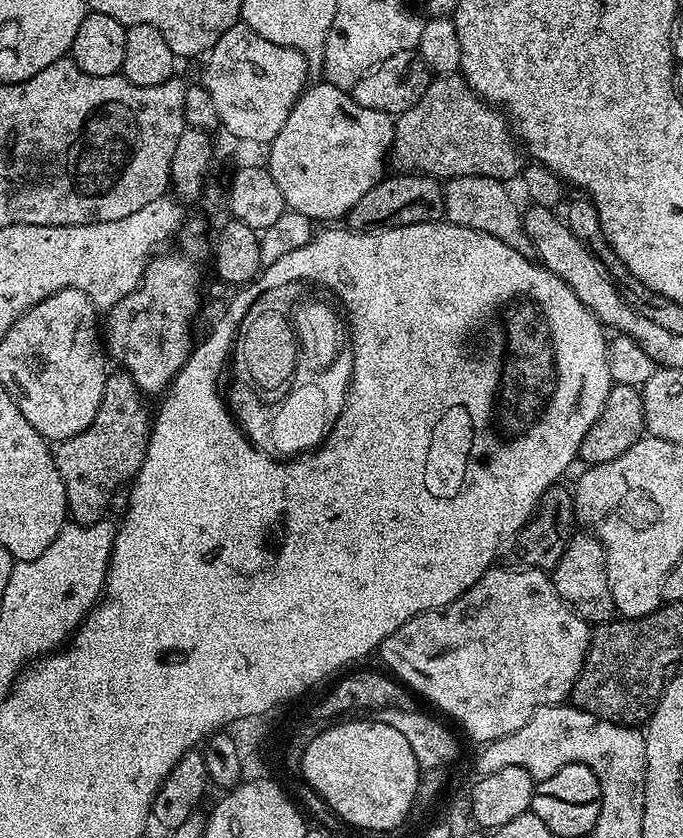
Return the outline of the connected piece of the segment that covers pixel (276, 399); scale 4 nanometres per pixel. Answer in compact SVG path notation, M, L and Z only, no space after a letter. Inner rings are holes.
M284 280L284 284L260 288L256 300L252 300L252 304L244 308L244 316L236 320L236 328L232 328L232 340L228 340L228 348L224 348L224 357L226 362L221 362L220 372L216 372L216 377L221 382L227 381L228 410L235 414L236 423L254 448L267 456L295 458L323 444L340 416L344 399L348 397L352 369L348 367L348 340L344 340L344 328L340 328L340 320L336 320L336 308L328 304L328 296L324 296L324 292L316 288L316 284L308 284L308 280ZM259 311L283 317L291 337L294 338L294 347L292 365L288 372L290 379L276 391L259 393L257 401L251 406L242 399L242 394L257 396L258 392L244 389L245 382L239 377L237 352L245 321Z

